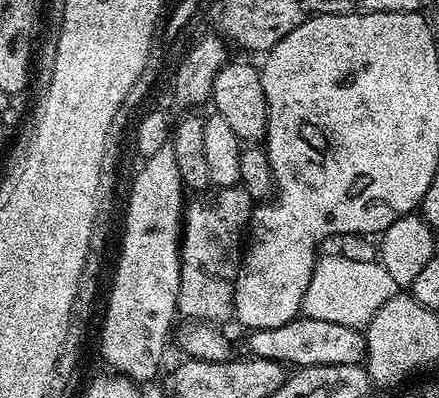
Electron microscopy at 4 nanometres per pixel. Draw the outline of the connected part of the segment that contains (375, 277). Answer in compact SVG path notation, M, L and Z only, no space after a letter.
M328 254L325 258L323 255L317 257L308 276L302 314L314 320L364 328L382 304L398 293L393 277L379 260L363 262L360 258L343 258L340 254Z

